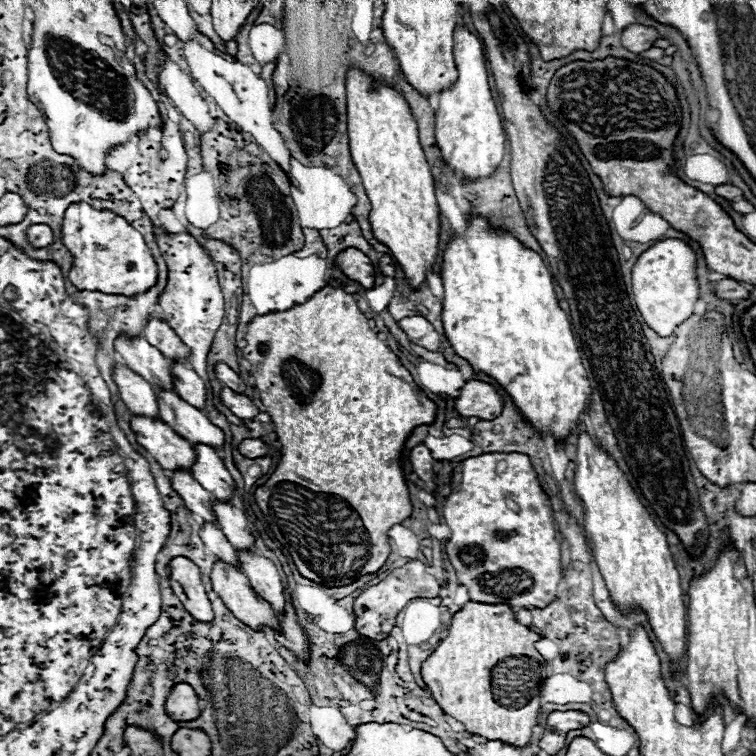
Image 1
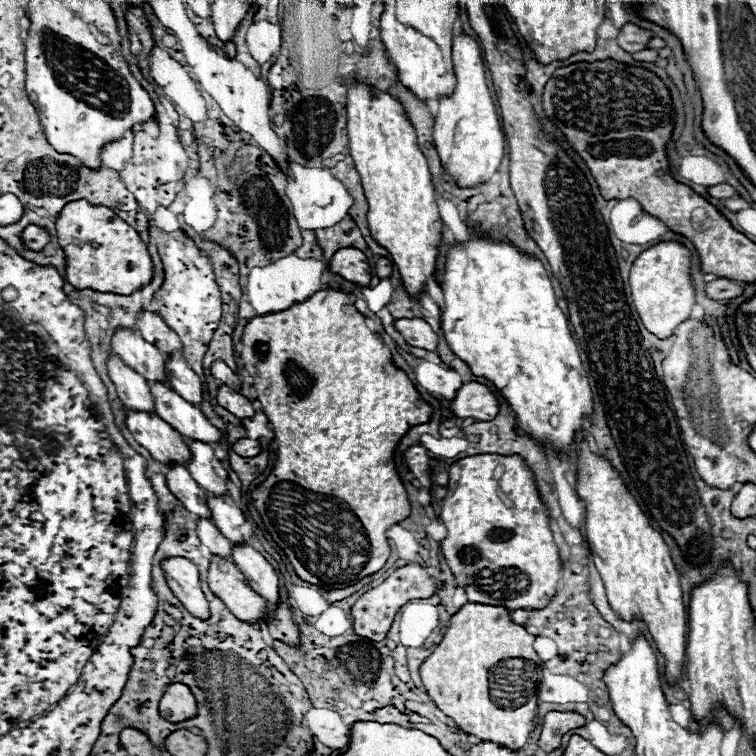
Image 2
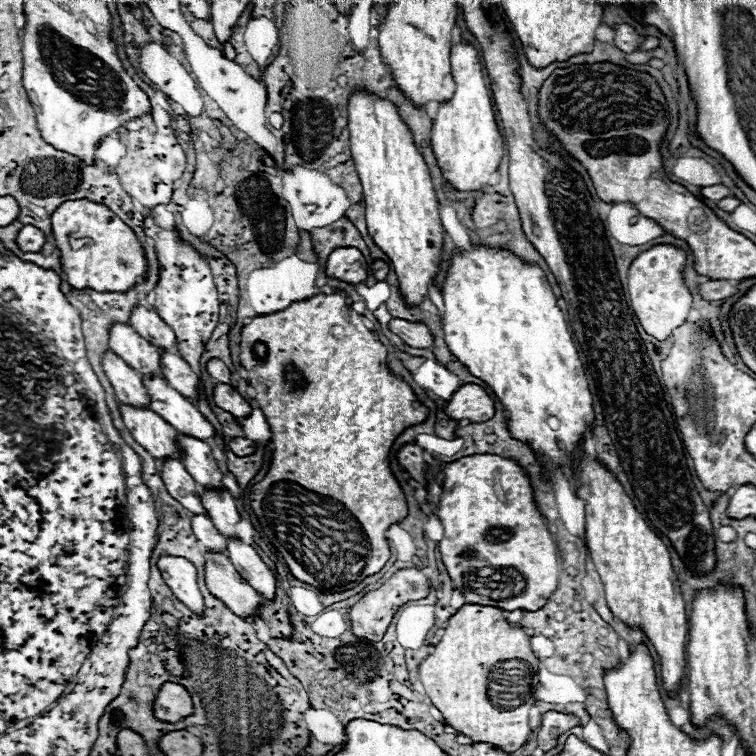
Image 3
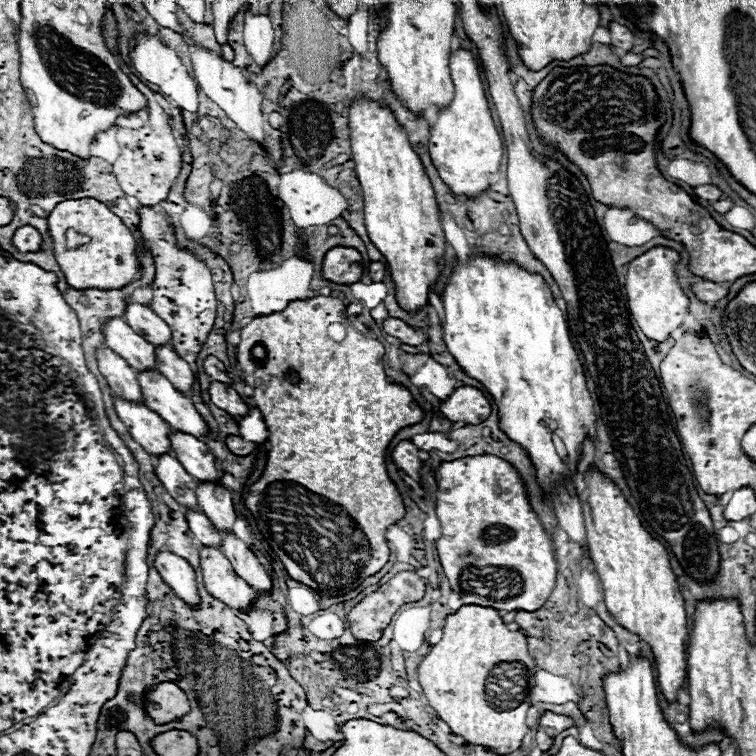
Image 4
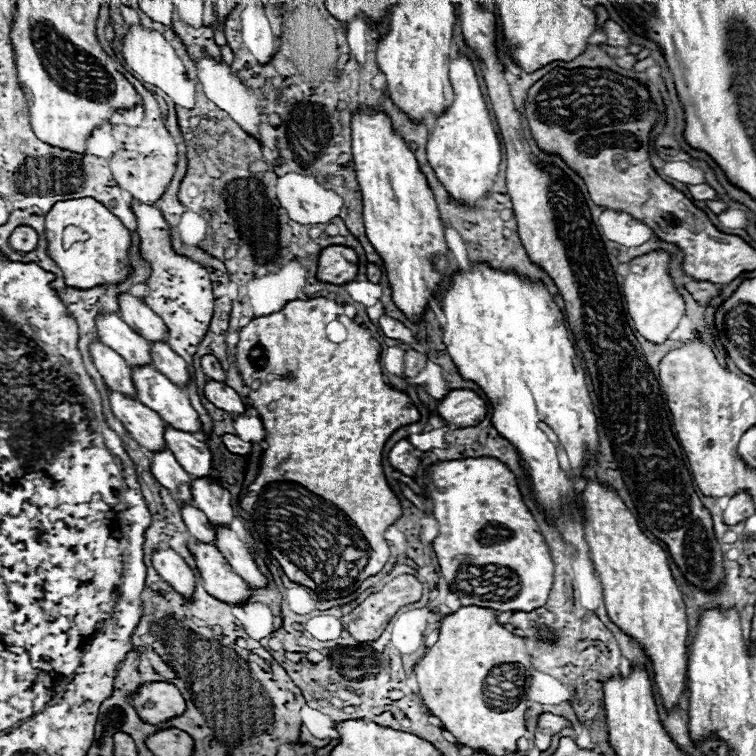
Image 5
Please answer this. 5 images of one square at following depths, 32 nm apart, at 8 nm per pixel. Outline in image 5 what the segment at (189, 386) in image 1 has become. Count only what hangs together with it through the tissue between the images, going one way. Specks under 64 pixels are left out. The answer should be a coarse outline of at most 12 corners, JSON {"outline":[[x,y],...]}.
{"outline":[[152,344],[152,362],[180,388],[190,382],[188,364],[168,344]]}

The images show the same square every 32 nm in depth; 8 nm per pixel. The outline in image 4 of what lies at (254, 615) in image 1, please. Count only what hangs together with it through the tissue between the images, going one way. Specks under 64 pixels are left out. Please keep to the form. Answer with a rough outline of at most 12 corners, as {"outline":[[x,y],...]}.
{"outline":[[200,550],[206,590],[234,610],[258,594],[220,550]]}

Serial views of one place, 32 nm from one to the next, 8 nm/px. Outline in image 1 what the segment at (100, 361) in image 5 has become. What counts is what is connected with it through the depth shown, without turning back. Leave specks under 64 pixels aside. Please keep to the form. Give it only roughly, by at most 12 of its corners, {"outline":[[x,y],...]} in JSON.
{"outline":[[118,362],[120,396],[130,412],[160,420],[156,392]]}

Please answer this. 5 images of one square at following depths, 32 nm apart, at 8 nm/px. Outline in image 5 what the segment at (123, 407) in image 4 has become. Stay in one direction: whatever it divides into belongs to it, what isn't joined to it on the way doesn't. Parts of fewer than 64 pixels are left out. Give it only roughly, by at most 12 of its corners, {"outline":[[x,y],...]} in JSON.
{"outline":[[110,392],[114,416],[148,452],[166,450],[164,420]]}

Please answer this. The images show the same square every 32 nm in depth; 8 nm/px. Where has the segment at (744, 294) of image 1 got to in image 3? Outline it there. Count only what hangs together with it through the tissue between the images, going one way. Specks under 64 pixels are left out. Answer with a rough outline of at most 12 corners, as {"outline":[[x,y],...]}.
{"outline":[[710,280],[700,286],[700,294],[724,300],[738,294],[728,280]]}

